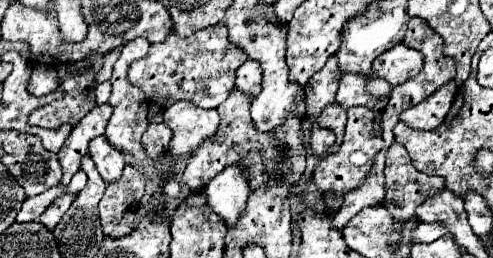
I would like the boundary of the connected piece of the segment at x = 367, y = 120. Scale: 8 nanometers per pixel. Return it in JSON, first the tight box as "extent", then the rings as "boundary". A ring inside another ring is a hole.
{"extent":[314,106,384,196],"boundary":[[[366,106],[348,108],[348,124],[346,124],[344,142],[342,142],[340,150],[336,154],[326,156],[314,170],[314,184],[320,192],[320,196],[324,196],[324,194],[344,196],[344,194],[356,190],[356,186],[360,186],[368,178],[368,174],[374,166],[376,154],[384,148],[380,122],[382,122],[382,110],[370,110]]]}

